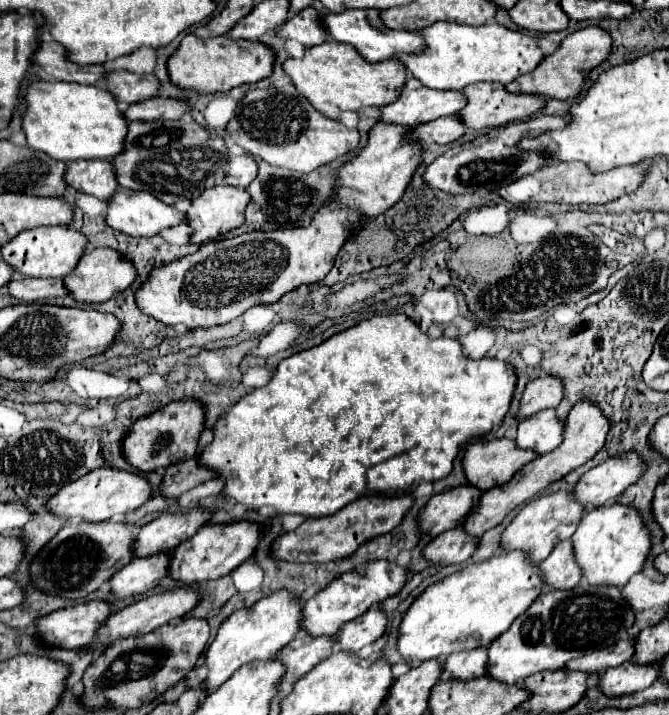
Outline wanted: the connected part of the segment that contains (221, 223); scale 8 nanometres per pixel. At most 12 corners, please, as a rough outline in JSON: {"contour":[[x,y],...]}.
{"contour":[[226,184],[190,202],[190,244],[244,224],[250,196]]}

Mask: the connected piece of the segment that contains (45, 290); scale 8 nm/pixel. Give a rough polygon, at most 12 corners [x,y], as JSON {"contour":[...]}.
{"contour":[[12,278],[8,294],[20,302],[66,296],[62,280]]}

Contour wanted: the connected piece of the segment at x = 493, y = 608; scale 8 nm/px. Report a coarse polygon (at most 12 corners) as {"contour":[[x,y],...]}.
{"contour":[[526,552],[428,586],[406,612],[412,660],[488,648],[544,588]]}

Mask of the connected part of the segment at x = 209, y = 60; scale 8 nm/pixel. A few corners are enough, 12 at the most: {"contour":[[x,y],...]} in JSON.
{"contour":[[186,34],[168,58],[182,90],[228,92],[272,74],[274,50]]}

